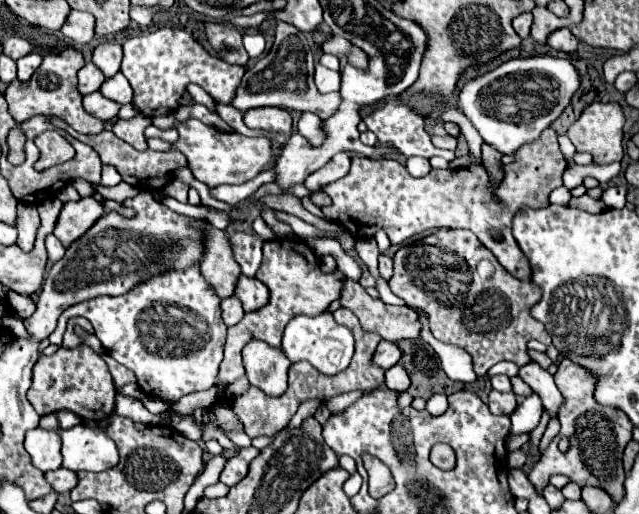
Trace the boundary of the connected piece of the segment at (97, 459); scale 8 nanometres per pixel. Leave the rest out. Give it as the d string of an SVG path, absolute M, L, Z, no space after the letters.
M56 414L42 416L40 428L52 428L60 434L64 456L62 466L72 472L104 472L118 464L118 450L114 440L98 428L78 424L70 430L60 430Z

